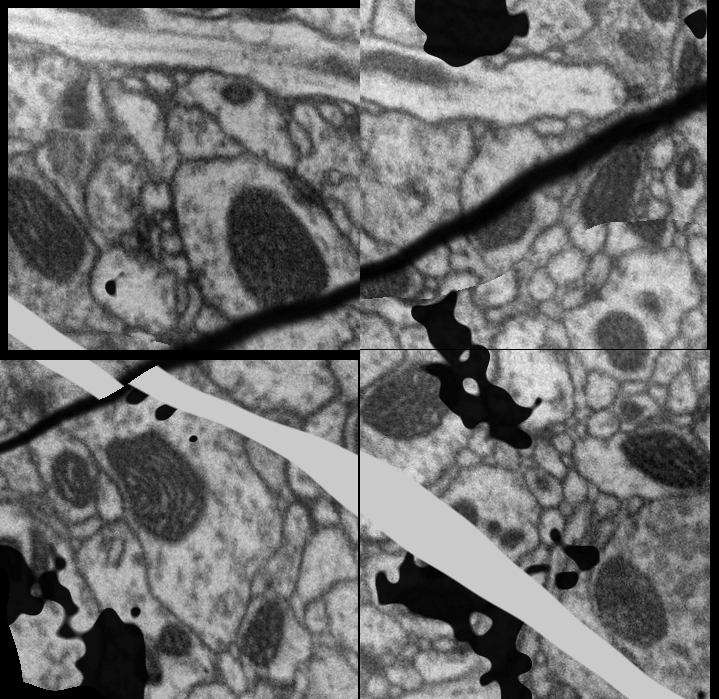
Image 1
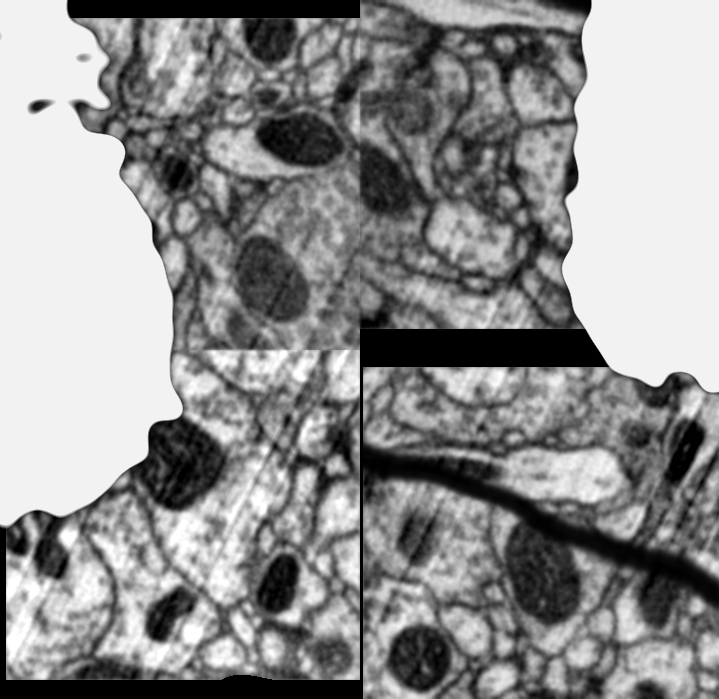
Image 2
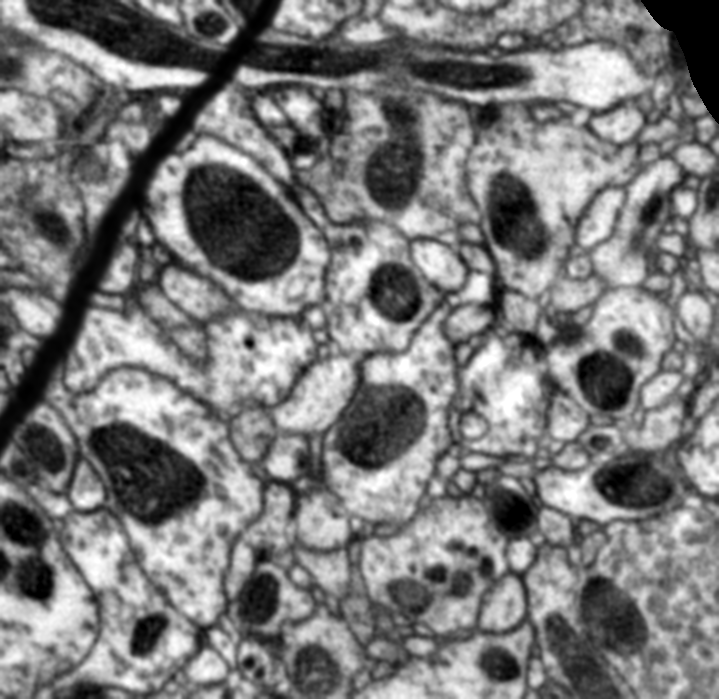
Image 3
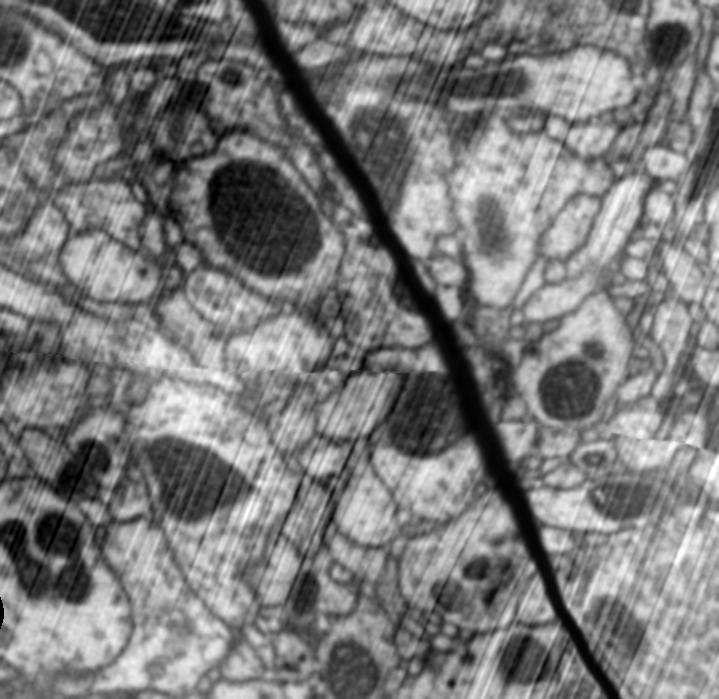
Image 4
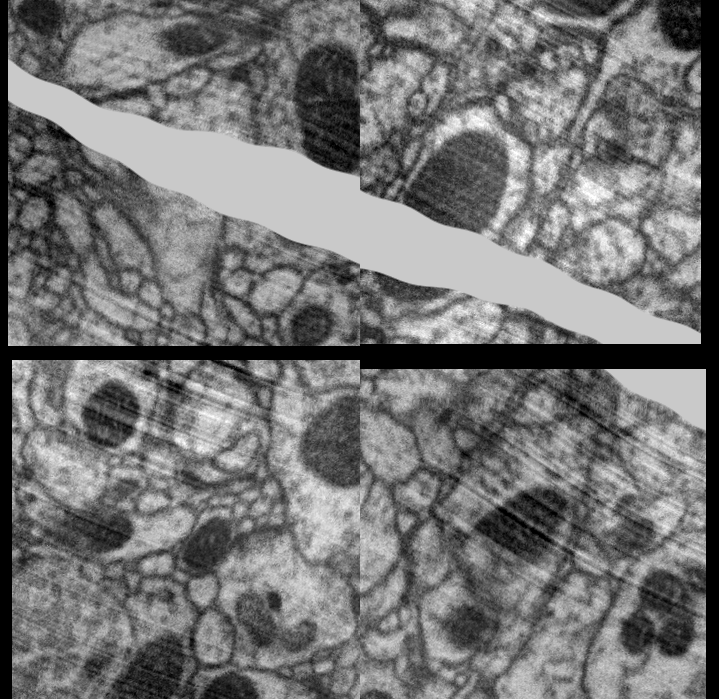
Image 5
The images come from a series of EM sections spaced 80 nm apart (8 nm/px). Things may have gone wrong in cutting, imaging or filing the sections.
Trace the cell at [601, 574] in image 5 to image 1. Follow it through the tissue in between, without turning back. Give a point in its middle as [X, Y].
[111, 505]

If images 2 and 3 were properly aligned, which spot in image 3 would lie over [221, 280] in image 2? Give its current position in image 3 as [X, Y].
[563, 619]

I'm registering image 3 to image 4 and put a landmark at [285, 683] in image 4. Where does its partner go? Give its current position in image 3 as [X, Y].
[247, 681]

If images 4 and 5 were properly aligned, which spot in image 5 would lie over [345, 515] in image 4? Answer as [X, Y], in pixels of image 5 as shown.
[384, 561]

